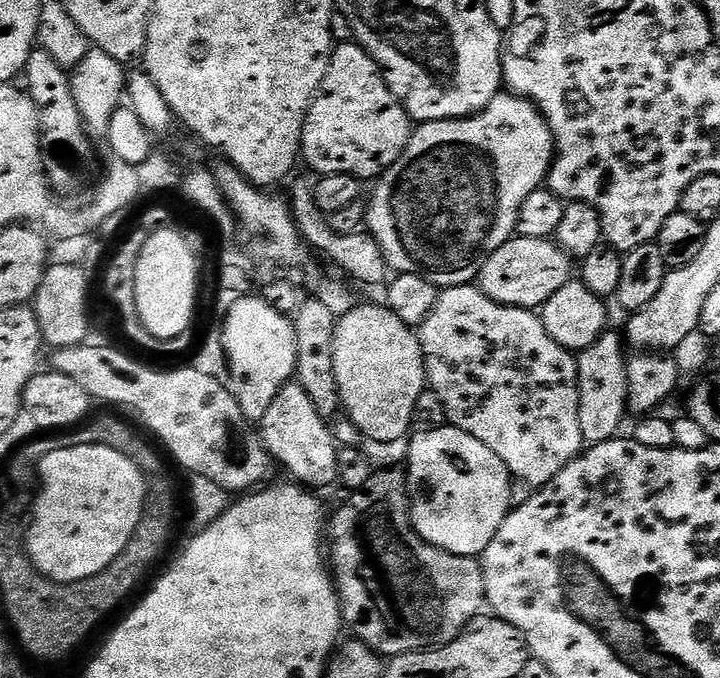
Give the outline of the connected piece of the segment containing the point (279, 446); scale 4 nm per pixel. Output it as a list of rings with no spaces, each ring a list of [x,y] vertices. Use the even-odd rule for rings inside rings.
[[[289,382],[278,391],[277,397],[267,410],[266,416],[258,424],[258,435],[264,441],[264,449],[273,461],[289,472],[295,483],[309,489],[328,488],[338,480],[338,447],[329,421],[314,408],[310,394],[302,386]]]

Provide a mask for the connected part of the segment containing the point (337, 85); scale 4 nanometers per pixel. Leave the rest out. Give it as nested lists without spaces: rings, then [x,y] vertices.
[[[355,42],[336,44],[324,81],[320,83],[320,90],[312,105],[308,107],[308,117],[304,119],[300,143],[303,163],[308,163],[320,176],[346,174],[367,182],[371,176],[383,176],[395,164],[398,157],[404,153],[404,147],[408,145],[413,131],[413,121],[396,99],[396,95],[388,89],[388,83],[385,82],[384,73],[381,72],[376,59]]]

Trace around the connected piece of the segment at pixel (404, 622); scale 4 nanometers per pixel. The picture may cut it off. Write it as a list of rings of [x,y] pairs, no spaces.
[[[403,467],[384,468],[373,471],[370,482],[359,490],[353,491],[352,496],[337,510],[326,524],[326,556],[330,561],[332,579],[336,585],[336,597],[340,600],[340,615],[349,632],[355,639],[361,640],[370,651],[381,658],[391,658],[407,652],[422,652],[442,644],[449,644],[453,638],[465,628],[475,616],[481,615],[485,607],[484,598],[484,569],[479,559],[470,556],[450,554],[446,550],[428,544],[416,532],[412,525],[412,506],[408,498],[408,473]]]

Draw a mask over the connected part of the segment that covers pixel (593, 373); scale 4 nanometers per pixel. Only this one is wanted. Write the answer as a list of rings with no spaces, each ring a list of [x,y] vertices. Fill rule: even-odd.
[[[605,330],[590,346],[576,356],[578,366],[578,422],[582,426],[585,445],[601,444],[621,435],[624,415],[630,412],[626,386],[625,341],[613,330]]]

